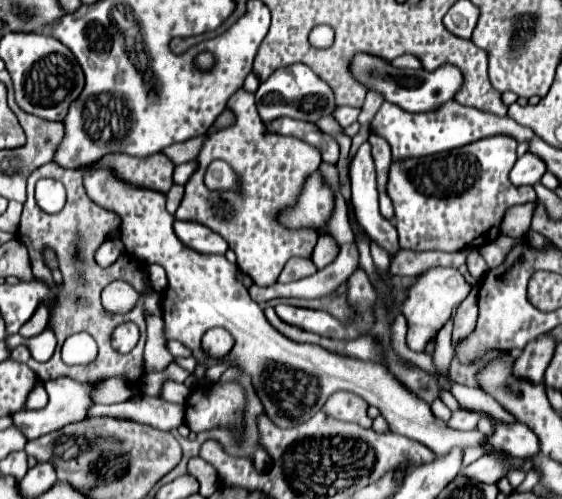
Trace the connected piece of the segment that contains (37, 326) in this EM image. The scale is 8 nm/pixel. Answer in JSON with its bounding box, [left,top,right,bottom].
[19,305,49,339]

